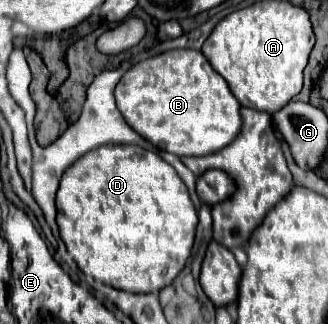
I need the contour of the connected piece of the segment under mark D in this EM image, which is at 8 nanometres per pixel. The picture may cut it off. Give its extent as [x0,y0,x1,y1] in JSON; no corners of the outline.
[57,146,199,294]

